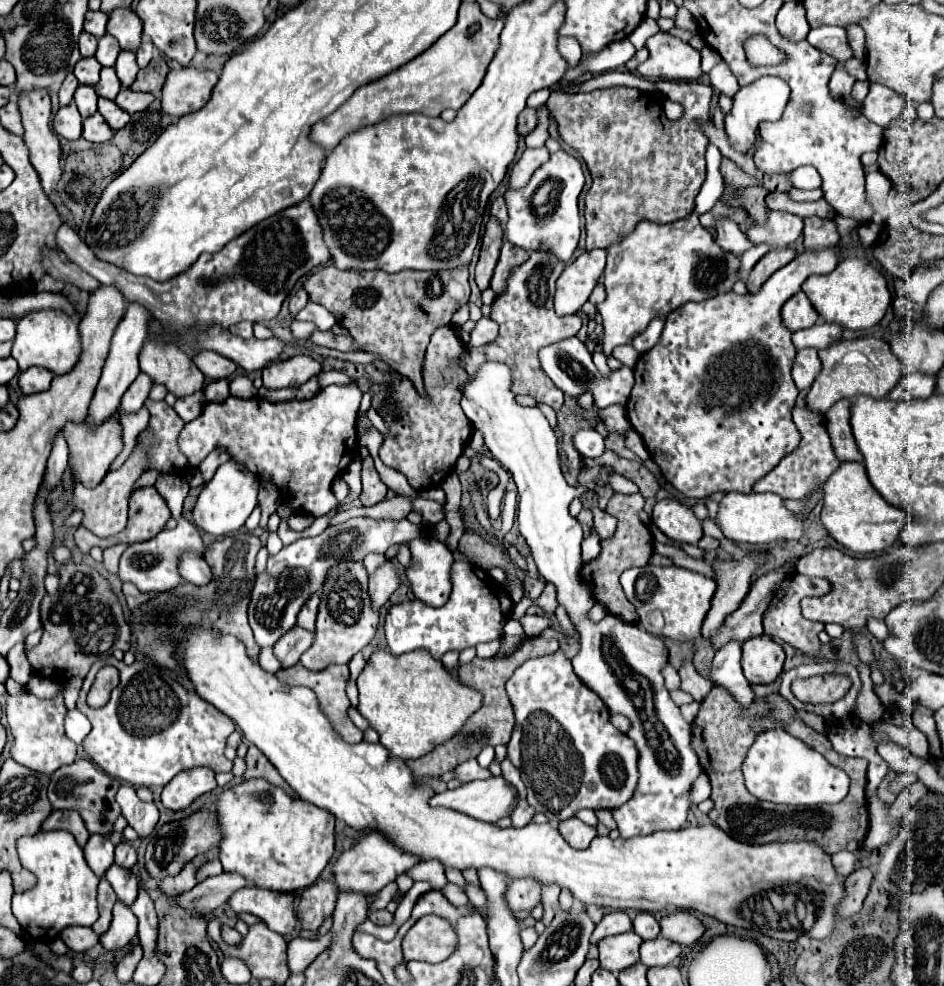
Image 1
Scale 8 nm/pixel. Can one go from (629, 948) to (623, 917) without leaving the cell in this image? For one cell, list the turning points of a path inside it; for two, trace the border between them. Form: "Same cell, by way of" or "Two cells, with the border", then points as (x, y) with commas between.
Two cells, with the border (597, 945), (601, 940), (603, 940), (603, 938), (606, 938), (607, 936), (616, 936), (617, 934), (624, 934), (625, 932), (632, 931)

